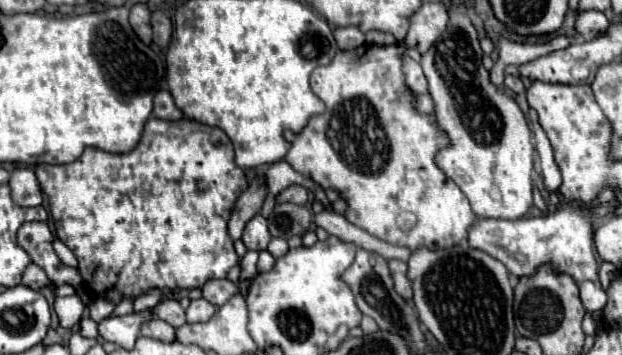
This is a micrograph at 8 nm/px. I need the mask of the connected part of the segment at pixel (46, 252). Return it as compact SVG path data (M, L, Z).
M26 222L18 228L16 234L18 246L32 258L34 264L38 264L40 268L44 268L44 272L48 274L48 278L60 286L60 284L70 284L74 288L80 286L82 278L78 276L78 272L74 268L68 268L60 262L60 258L56 256L54 248L52 248L52 232L48 228L46 222Z

